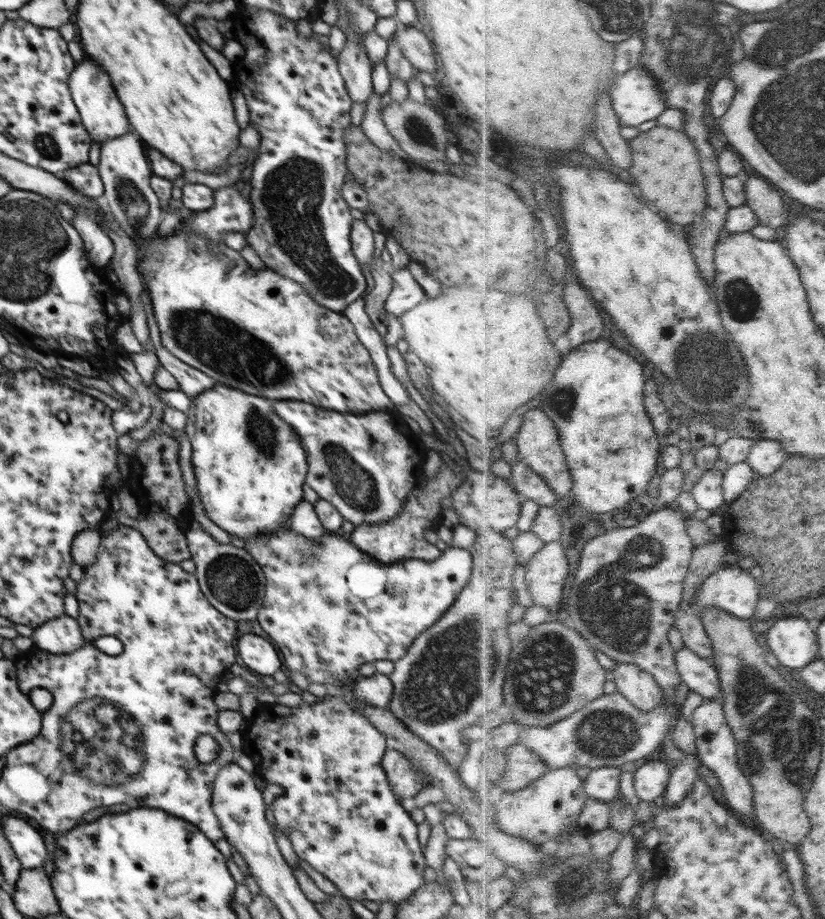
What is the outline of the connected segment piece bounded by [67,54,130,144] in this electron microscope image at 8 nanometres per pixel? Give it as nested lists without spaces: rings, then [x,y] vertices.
[[[84,54],[81,61],[77,62],[67,80],[67,86],[81,116],[82,124],[93,141],[102,144],[111,138],[122,137],[130,131],[130,122],[124,105],[119,101],[109,74],[97,66],[97,62],[92,57]]]

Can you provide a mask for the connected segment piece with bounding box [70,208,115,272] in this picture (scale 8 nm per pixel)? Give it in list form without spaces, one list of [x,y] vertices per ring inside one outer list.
[[[79,208],[74,210],[74,222],[70,228],[80,233],[81,240],[84,241],[85,253],[88,254],[92,266],[97,266],[97,269],[103,272],[115,255],[114,243],[101,226],[89,217],[89,214]]]

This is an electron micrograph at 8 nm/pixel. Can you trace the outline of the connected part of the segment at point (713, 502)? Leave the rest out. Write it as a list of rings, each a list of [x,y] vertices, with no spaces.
[[[710,469],[706,471],[692,490],[699,507],[712,512],[727,504],[724,483],[725,470]]]

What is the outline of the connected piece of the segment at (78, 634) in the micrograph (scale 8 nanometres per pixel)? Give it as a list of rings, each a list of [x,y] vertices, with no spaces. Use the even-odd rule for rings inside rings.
[[[70,613],[47,620],[31,636],[40,653],[69,653],[85,644],[80,625]]]

